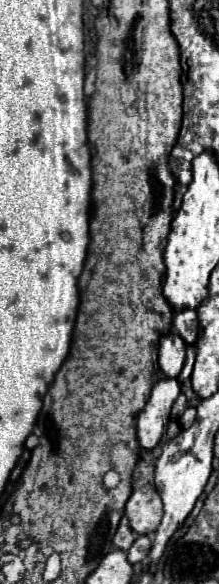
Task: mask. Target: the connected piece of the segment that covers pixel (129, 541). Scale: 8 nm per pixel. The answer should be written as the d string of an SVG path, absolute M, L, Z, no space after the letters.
M123 521L123 523L119 525L115 537L113 537L113 545L115 545L117 549L121 549L121 551L127 551L127 549L133 545L133 541L135 541L135 533L129 529L127 521Z

